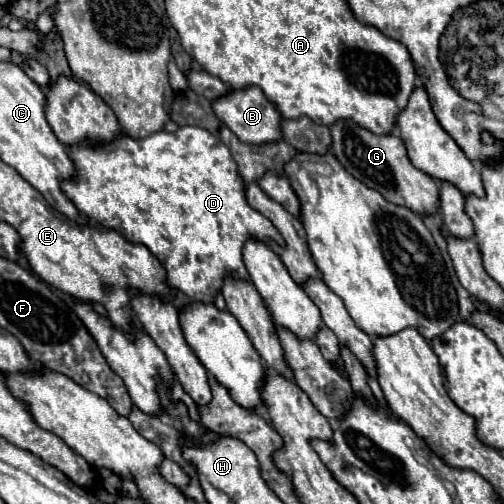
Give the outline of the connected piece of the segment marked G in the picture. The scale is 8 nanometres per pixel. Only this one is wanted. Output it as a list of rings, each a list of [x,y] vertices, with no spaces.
[[[339,121],[331,125],[331,137],[333,137],[333,155],[363,185],[379,191],[389,203],[409,207],[417,215],[439,213],[437,181],[411,165],[405,143],[399,135],[375,135],[351,121]]]

